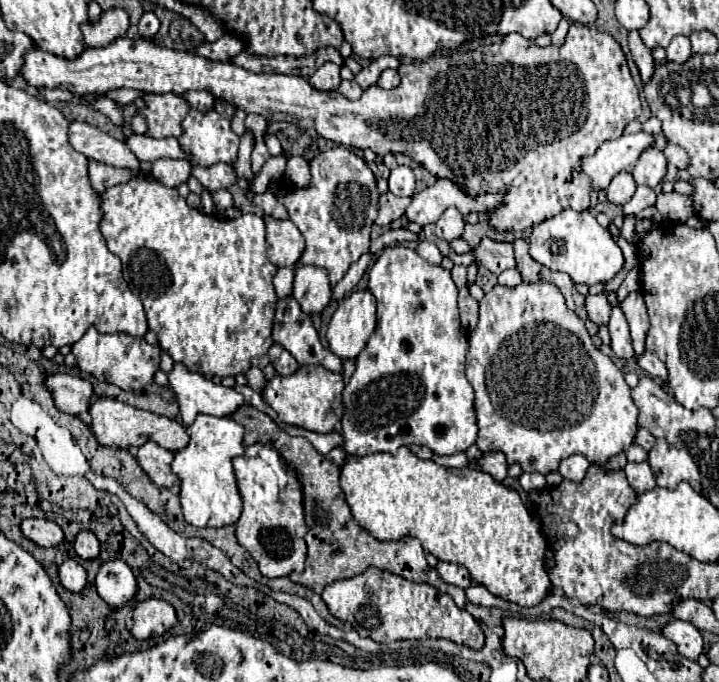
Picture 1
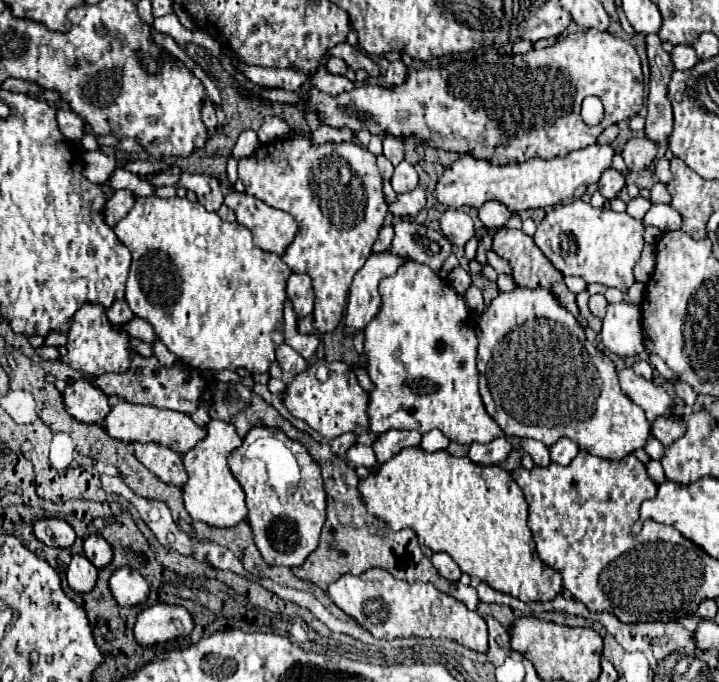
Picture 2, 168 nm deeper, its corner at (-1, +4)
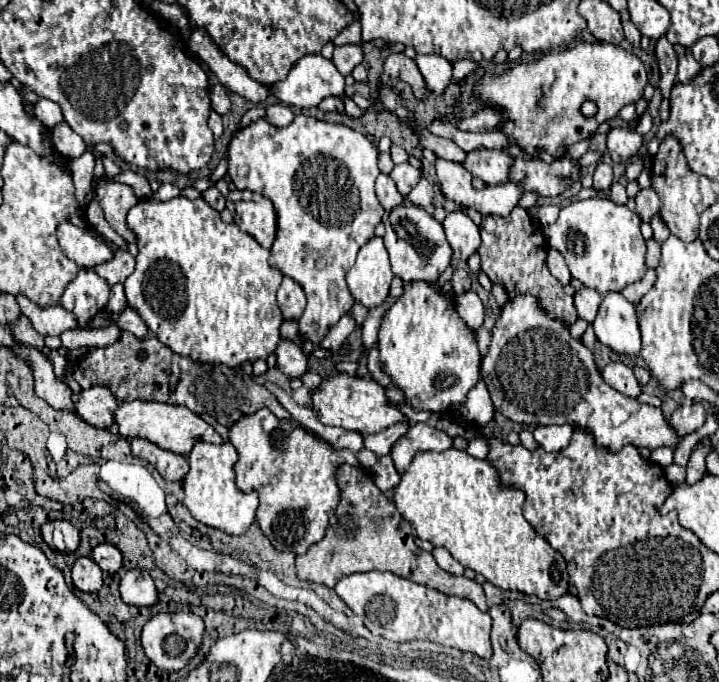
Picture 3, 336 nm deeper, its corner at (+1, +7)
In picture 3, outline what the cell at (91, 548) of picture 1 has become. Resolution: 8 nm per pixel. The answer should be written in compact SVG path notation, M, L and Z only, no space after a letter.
M103 542L103 544L97 544L95 548L93 548L93 560L97 562L97 566L103 570L103 572L109 572L109 574L113 574L113 572L117 572L119 568L121 568L121 552L113 546L113 544L107 544L107 542Z

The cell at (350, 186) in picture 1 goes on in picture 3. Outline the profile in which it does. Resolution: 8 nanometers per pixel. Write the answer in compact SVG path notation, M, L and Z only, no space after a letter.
M297 116L287 128L269 126L269 122L261 118L249 128L235 132L231 138L229 176L239 190L249 188L273 202L277 210L277 240L271 248L269 264L303 286L307 308L299 318L299 328L301 334L313 342L319 342L341 320L341 316L351 310L353 298L345 284L345 274L355 264L359 248L373 238L373 230L383 218L383 206L375 196L375 180L379 176L377 154L377 146L363 134L343 124L329 124L309 116Z

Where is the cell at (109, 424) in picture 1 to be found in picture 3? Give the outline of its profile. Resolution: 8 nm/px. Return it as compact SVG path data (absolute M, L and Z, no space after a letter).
M133 400L133 402L121 402L115 410L115 424L119 428L119 434L123 438L145 438L157 446L161 446L163 450L171 450L175 454L183 454L187 456L189 450L193 448L193 444L197 440L205 440L205 442L221 442L223 438L213 430L213 426L209 426L207 422L203 422L195 412L191 412L185 406L173 406L173 404L163 404L163 402L145 402L145 400Z

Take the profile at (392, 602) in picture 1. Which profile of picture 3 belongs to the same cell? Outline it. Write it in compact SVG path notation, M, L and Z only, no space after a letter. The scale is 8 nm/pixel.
M363 572L343 576L335 584L335 594L353 610L353 614L365 620L365 626L379 640L391 640L405 644L421 638L453 646L463 652L491 658L491 616L481 612L471 600L459 596L447 596L439 590L431 590L423 584L395 576L391 572Z

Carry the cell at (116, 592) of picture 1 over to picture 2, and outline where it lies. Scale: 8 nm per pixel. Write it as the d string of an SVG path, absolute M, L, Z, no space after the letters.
M117 569L109 579L109 587L121 607L141 605L149 597L149 583L141 573L135 573L135 569Z

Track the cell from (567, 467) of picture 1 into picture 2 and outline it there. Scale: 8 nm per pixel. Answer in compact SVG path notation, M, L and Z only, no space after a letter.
M561 437L555 445L551 445L549 453L551 453L551 461L555 461L559 465L569 465L571 459L579 453L579 447L571 439Z

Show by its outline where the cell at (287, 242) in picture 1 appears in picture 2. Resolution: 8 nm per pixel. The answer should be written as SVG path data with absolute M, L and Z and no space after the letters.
M233 191L225 197L225 205L235 211L237 223L251 229L255 245L263 251L281 255L287 249L287 245L295 239L295 219L285 211L269 207L257 197Z

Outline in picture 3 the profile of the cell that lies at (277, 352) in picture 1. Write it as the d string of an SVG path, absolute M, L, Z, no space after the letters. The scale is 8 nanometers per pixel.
M281 340L277 344L275 354L277 354L277 368L287 378L299 378L301 374L307 372L307 356L293 340Z

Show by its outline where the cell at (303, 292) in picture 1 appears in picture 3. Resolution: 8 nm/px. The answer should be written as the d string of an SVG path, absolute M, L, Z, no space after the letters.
M285 276L277 292L277 302L281 306L283 318L299 320L305 310L305 292L293 278Z

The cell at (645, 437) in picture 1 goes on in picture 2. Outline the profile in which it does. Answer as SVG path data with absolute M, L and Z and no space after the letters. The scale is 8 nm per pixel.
M657 417L653 421L653 437L657 437L663 445L671 445L685 433L685 425L681 417Z

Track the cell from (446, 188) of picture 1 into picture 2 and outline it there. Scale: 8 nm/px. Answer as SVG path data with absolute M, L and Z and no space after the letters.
M589 145L573 151L567 157L555 159L531 159L519 165L491 165L489 161L461 155L451 163L435 187L435 197L447 207L481 207L485 201L497 199L505 203L513 213L537 207L553 207L567 199L577 199L585 193L589 183L597 183L601 173L611 167L615 149L611 145Z

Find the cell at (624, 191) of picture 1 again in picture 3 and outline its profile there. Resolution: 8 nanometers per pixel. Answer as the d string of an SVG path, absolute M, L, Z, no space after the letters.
M599 162L597 164L597 170L593 174L593 188L595 190L609 190L613 184L613 170L609 164L605 162Z

